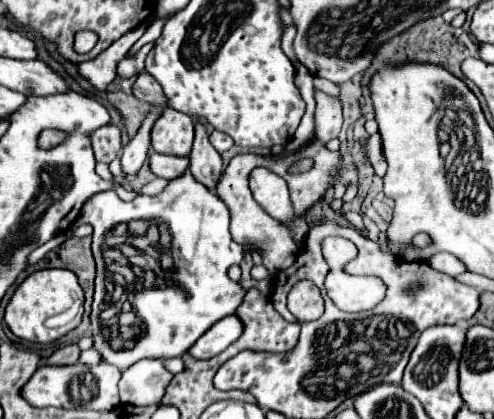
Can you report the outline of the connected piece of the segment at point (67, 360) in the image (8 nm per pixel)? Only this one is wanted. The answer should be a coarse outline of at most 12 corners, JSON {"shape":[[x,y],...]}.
{"shape":[[68,344],[46,360],[48,366],[76,364],[76,344]]}

